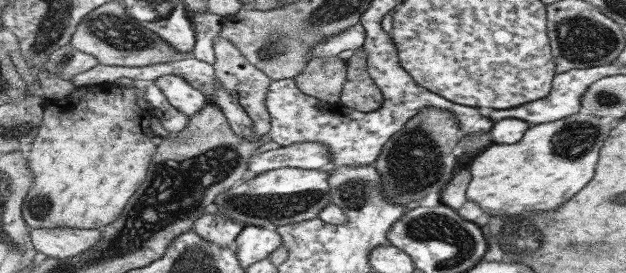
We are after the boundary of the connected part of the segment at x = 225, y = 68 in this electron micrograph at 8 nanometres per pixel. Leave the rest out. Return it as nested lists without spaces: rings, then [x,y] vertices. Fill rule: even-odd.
[[[218,32],[214,40],[212,40],[216,61],[214,61],[215,80],[222,84],[222,88],[228,94],[238,99],[246,113],[250,116],[253,123],[254,133],[259,137],[269,133],[271,125],[270,112],[266,107],[266,94],[268,94],[269,86],[272,81],[263,71],[256,66],[251,65],[232,42],[222,38],[222,33]]]

